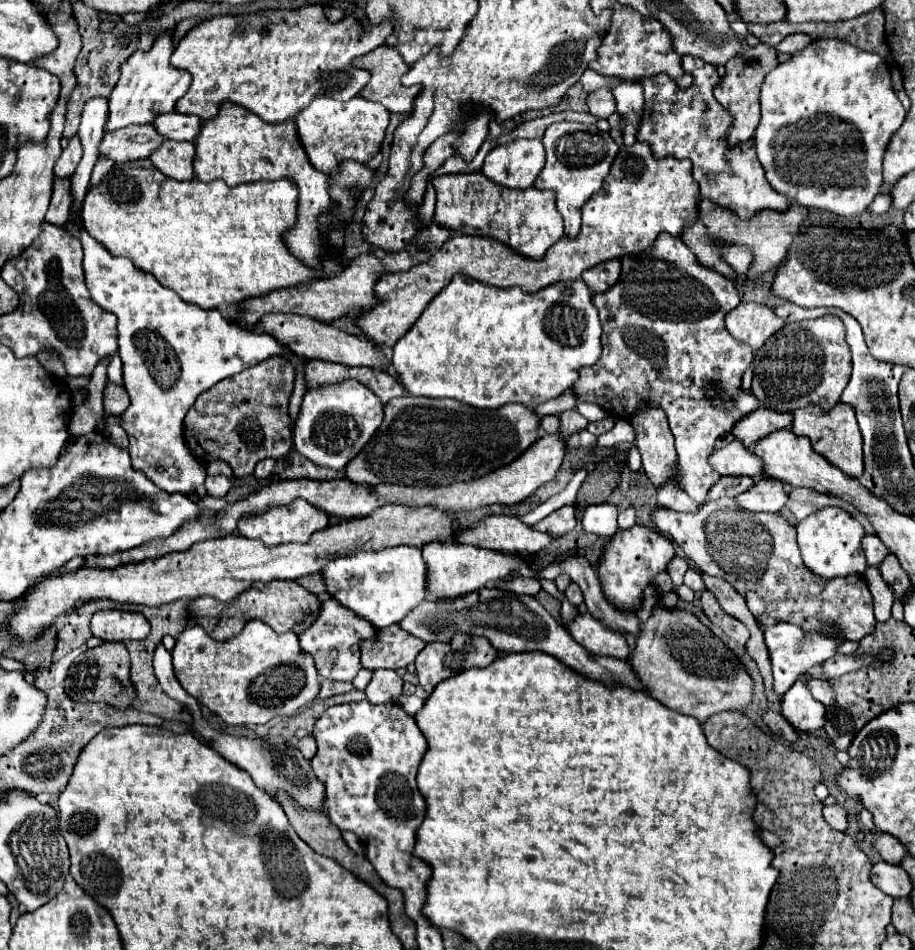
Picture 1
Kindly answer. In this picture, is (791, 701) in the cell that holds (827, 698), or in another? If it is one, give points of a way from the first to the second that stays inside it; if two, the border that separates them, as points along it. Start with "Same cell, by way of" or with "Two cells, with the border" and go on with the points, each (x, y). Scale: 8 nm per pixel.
Two cells, with the border (800, 680), (804, 680), (813, 697), (817, 701), (824, 703), (827, 707)

